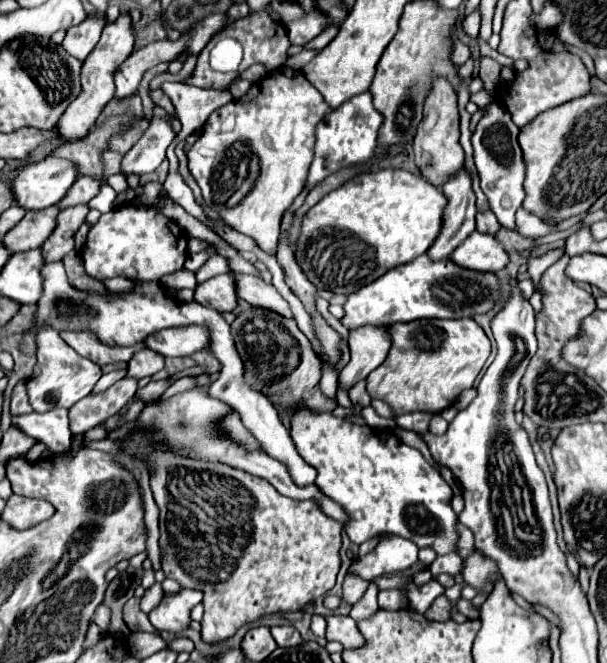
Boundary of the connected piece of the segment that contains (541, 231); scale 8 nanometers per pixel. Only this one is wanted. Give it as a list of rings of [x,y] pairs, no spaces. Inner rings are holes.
[[[518,210],[516,212],[516,232],[524,238],[530,238],[530,240],[536,240],[540,236],[546,236],[550,232],[556,232],[554,228],[550,228],[548,224],[544,224],[538,216],[526,212],[526,210]]]

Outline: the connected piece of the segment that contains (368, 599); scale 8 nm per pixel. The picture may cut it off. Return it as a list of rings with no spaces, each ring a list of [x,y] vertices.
[[[370,584],[370,586],[368,586],[368,590],[366,590],[366,594],[362,596],[362,600],[360,600],[360,602],[356,602],[356,604],[352,606],[350,616],[352,616],[356,622],[370,618],[370,616],[378,610],[376,594],[378,594],[378,588],[376,588],[374,584]]]

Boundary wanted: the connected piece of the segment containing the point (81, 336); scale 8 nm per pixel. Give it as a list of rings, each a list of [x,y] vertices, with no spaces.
[[[62,332],[62,338],[68,346],[72,346],[80,356],[88,358],[88,360],[94,360],[96,364],[104,366],[104,364],[110,364],[110,362],[128,362],[132,358],[134,352],[142,350],[144,344],[138,342],[130,348],[108,348],[104,344],[100,344],[92,334],[88,332]]]

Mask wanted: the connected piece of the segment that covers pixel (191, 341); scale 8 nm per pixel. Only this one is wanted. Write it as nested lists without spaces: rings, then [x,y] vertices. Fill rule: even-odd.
[[[184,326],[184,328],[168,328],[162,332],[154,332],[144,340],[146,348],[166,356],[166,354],[194,354],[208,346],[208,330],[202,326]]]

